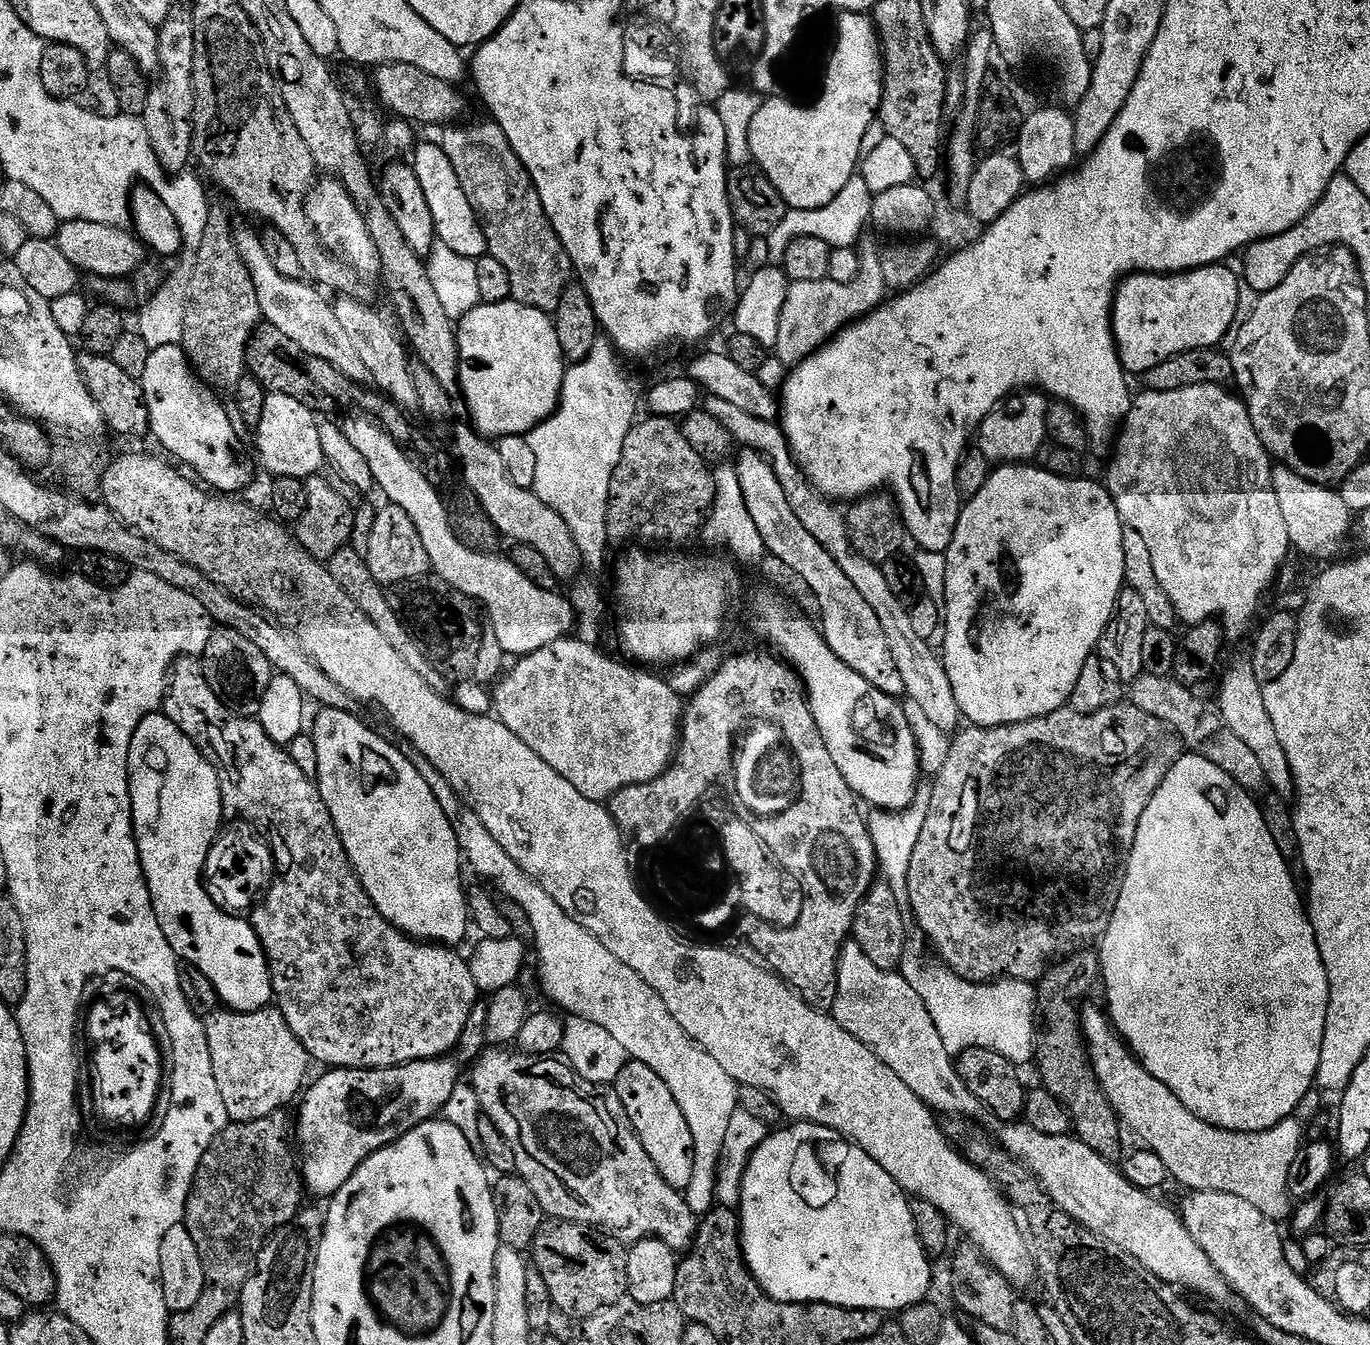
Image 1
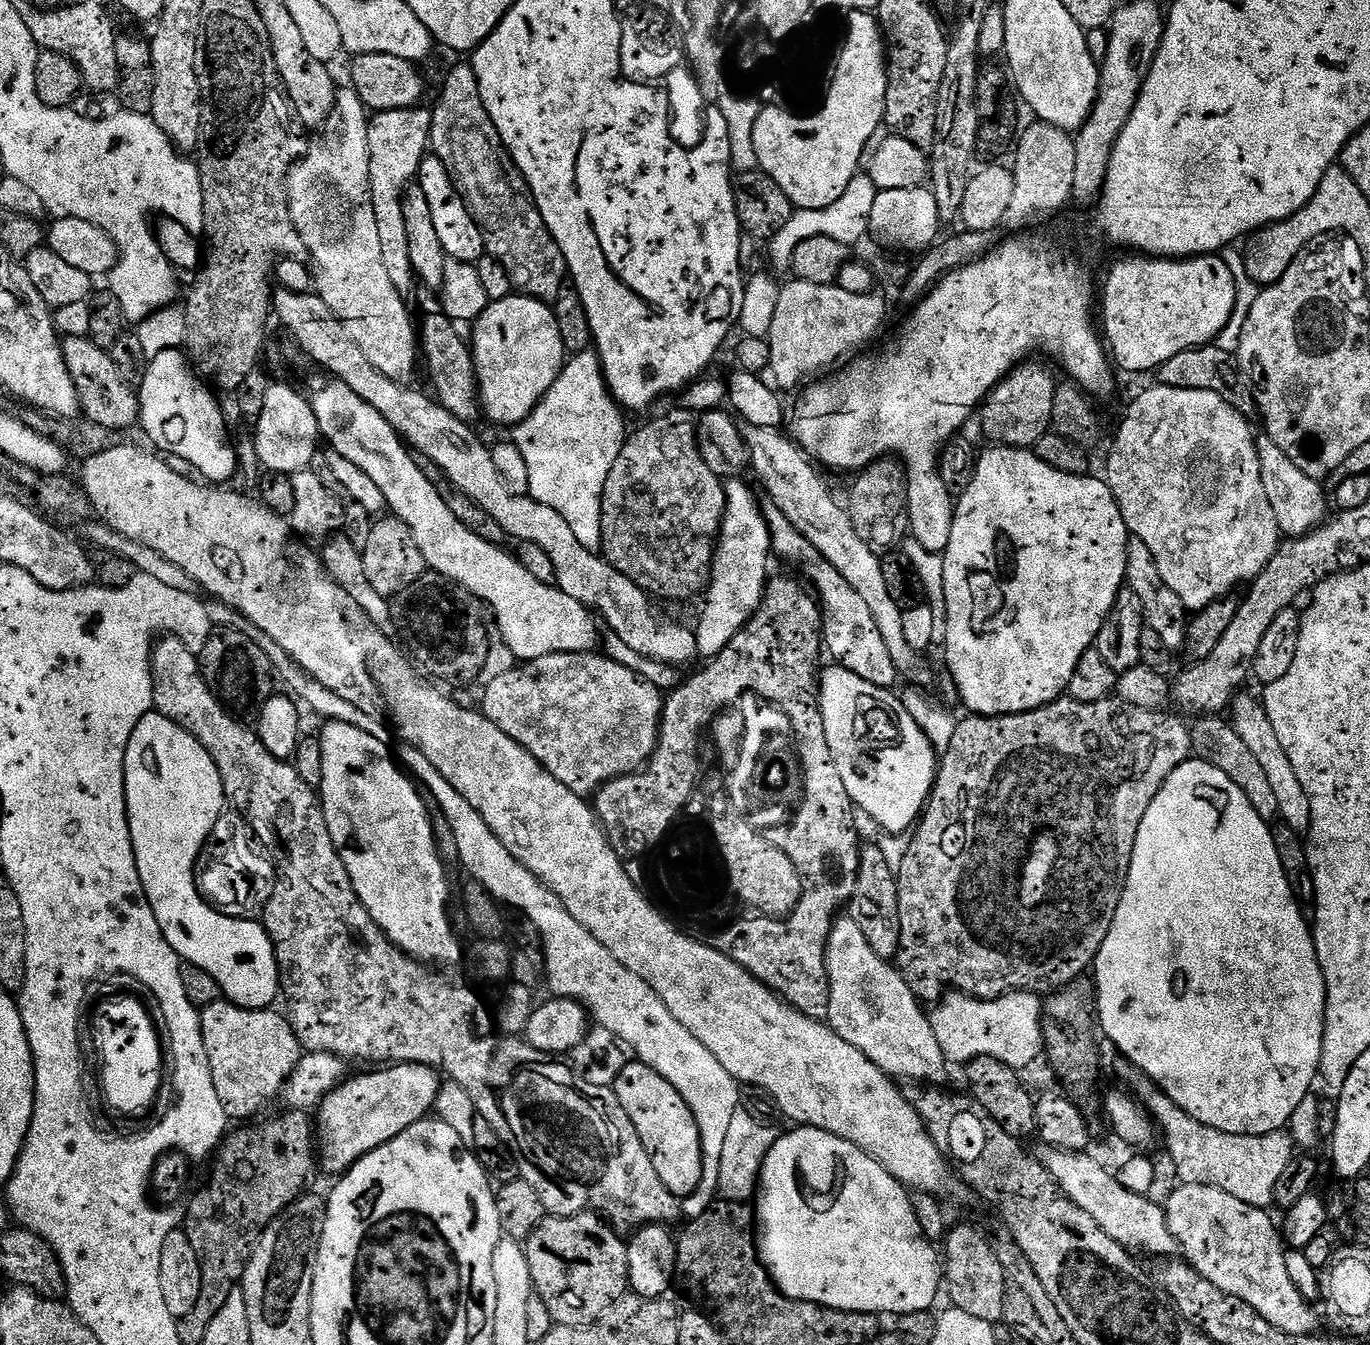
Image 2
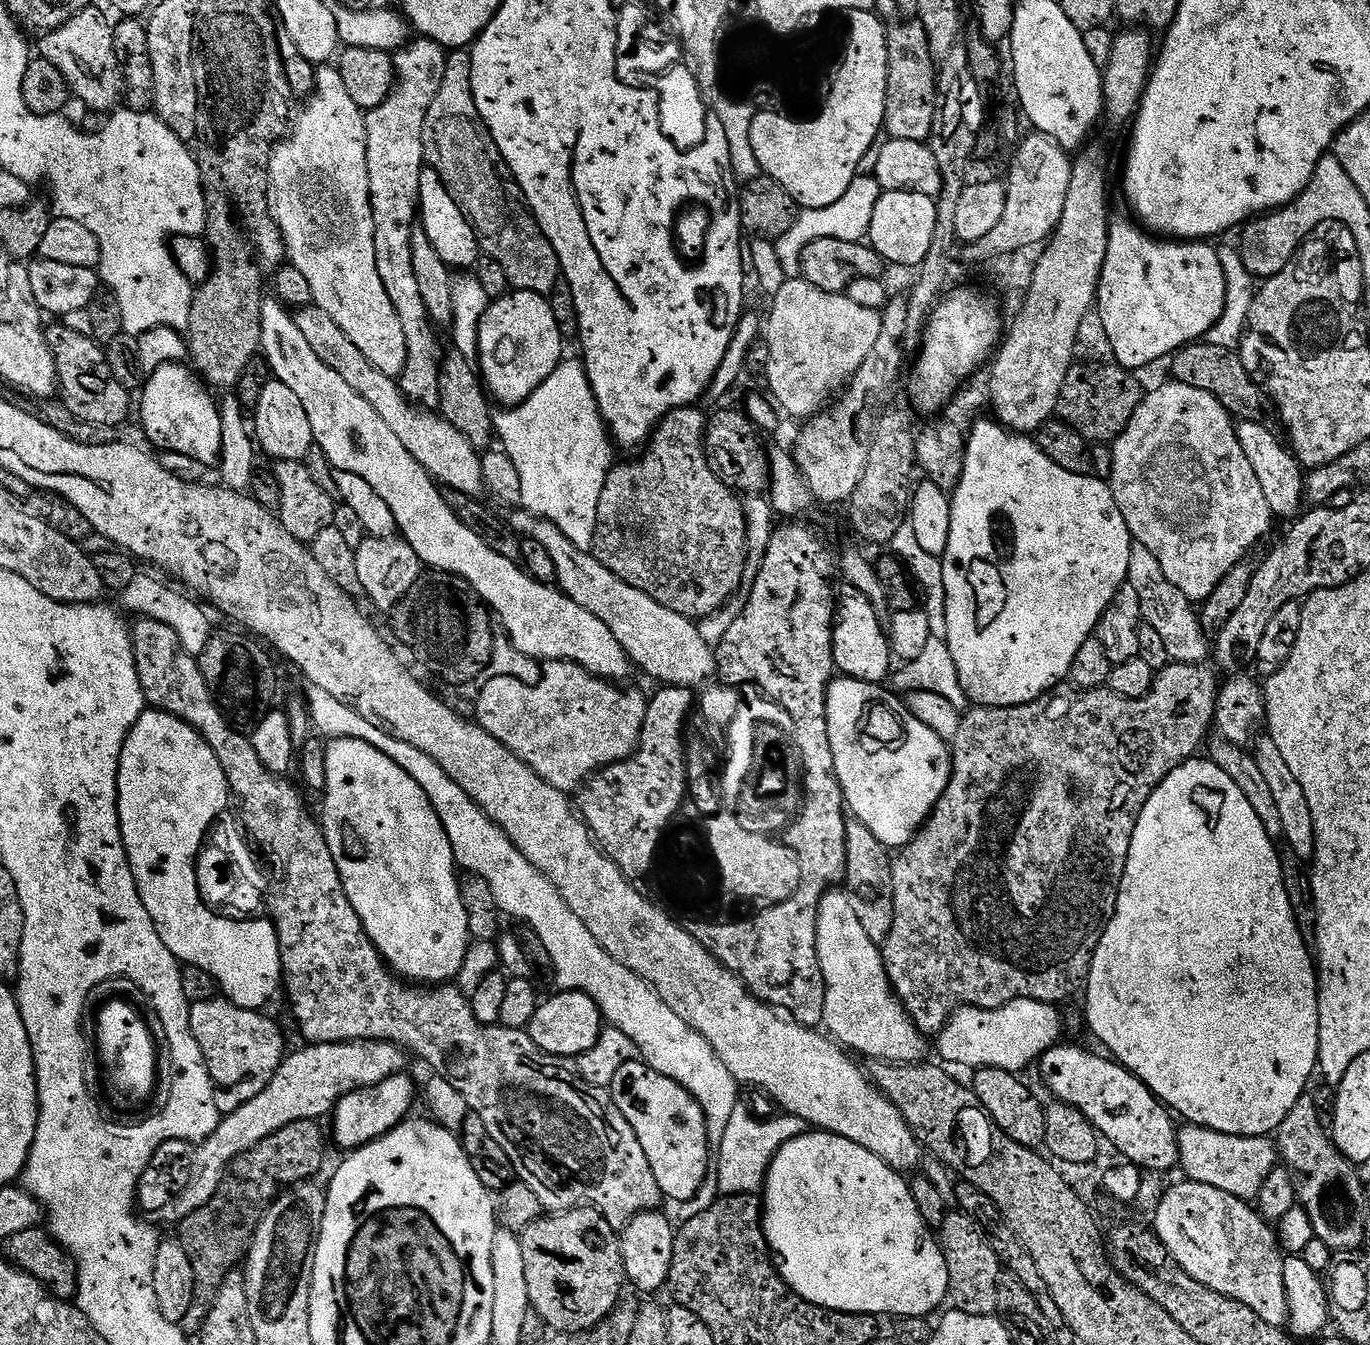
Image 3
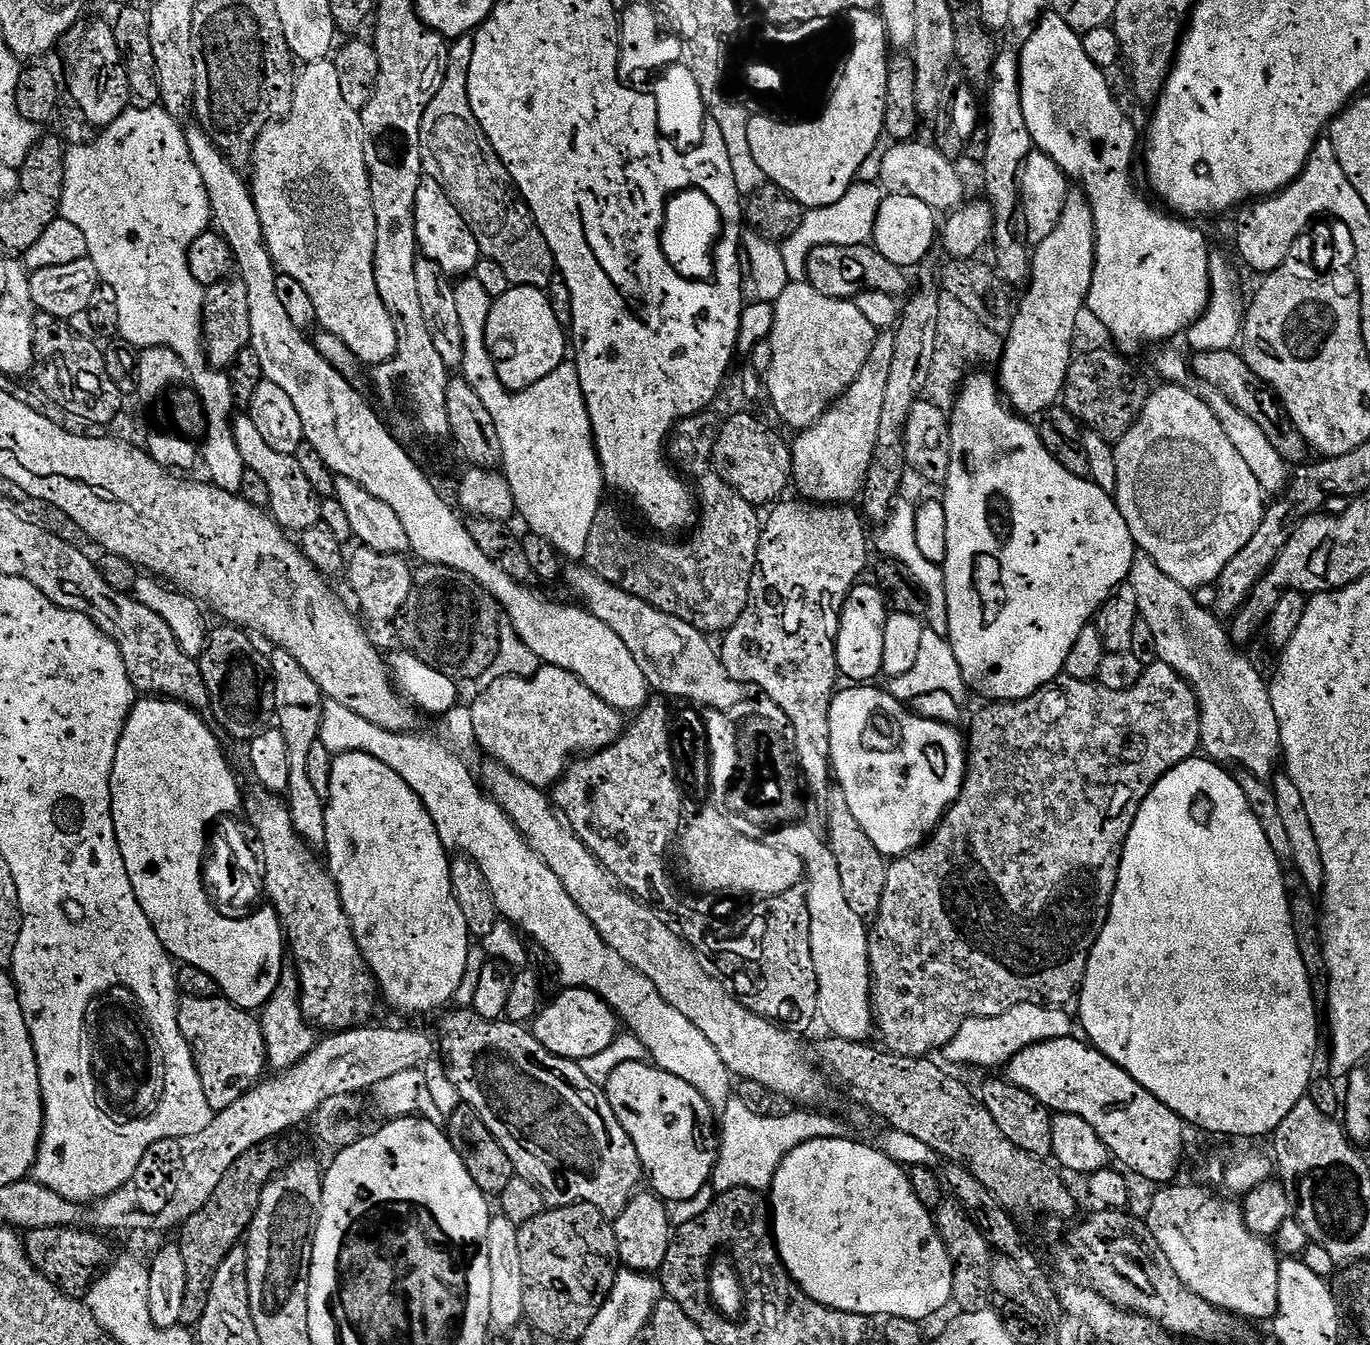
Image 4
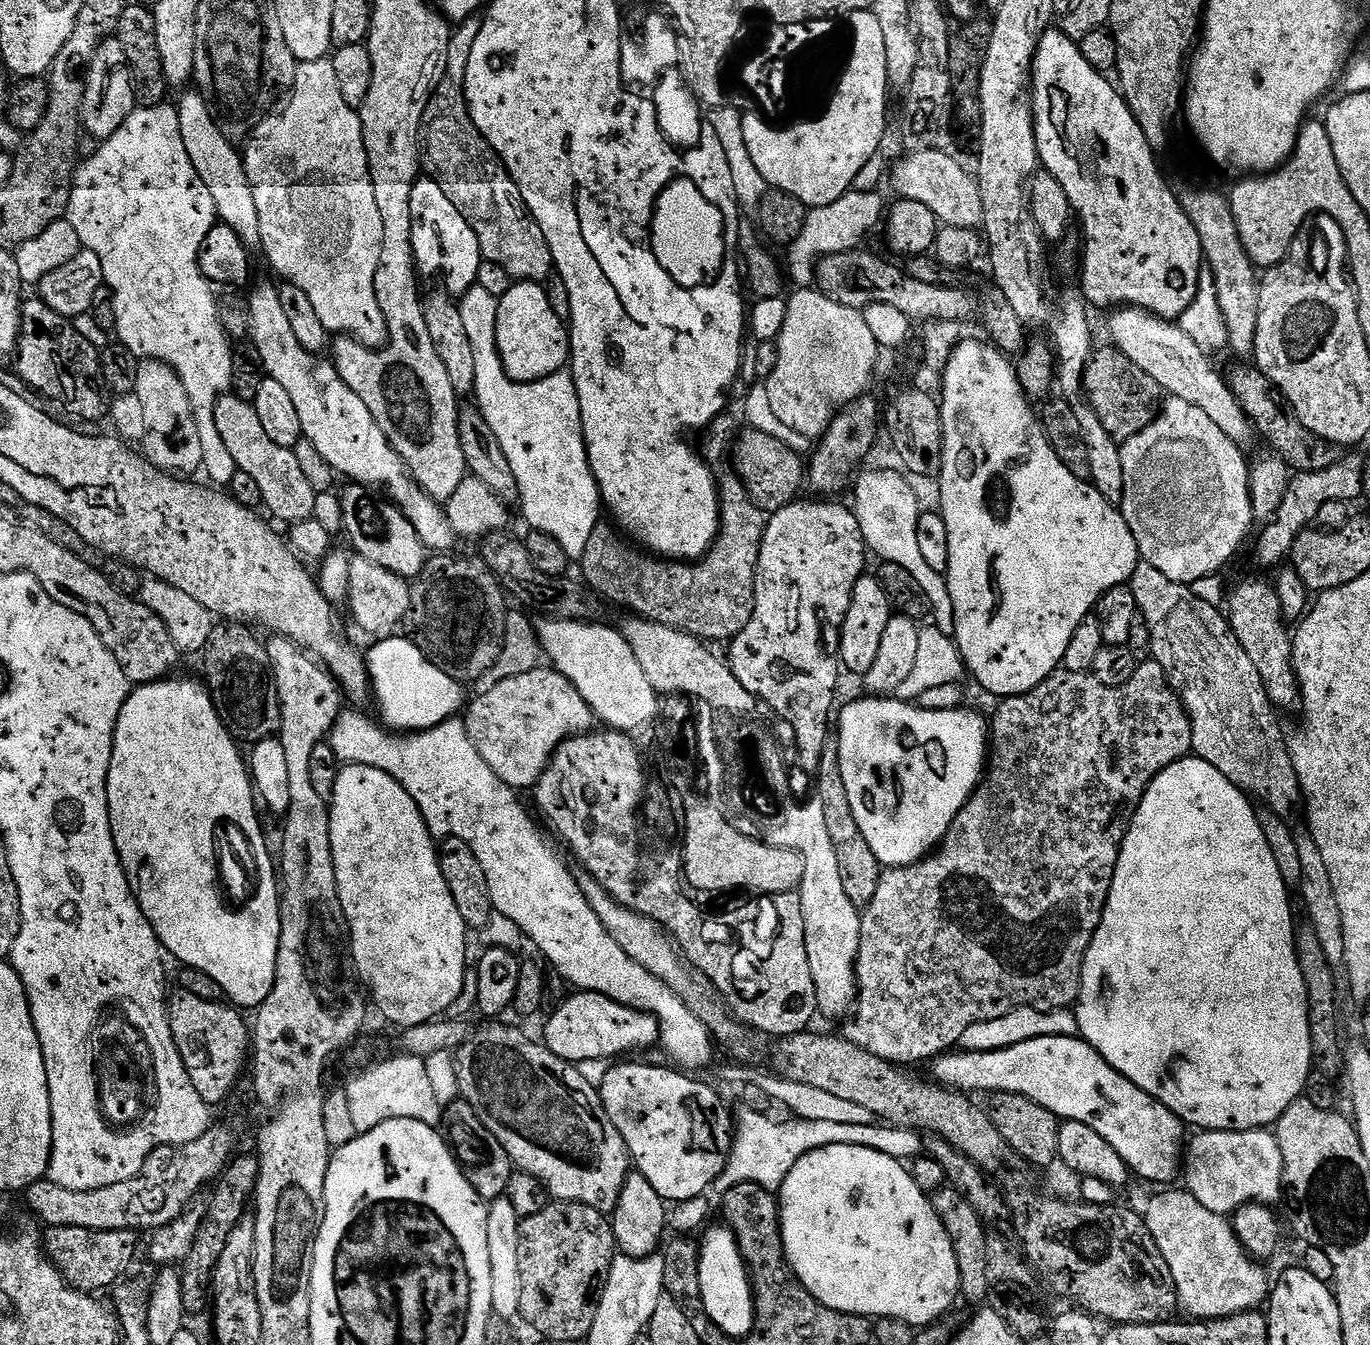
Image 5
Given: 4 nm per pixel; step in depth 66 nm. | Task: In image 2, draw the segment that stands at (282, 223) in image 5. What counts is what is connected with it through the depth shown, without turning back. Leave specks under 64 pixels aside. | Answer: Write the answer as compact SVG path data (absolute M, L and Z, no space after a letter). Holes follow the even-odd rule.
M341 87L336 94L336 106L332 110L332 115L328 117L327 124L323 125L322 131L319 133L319 135L321 134L320 144L309 143L304 155L289 168L286 177L286 197L289 204L290 218L293 219L293 226L296 227L302 242L305 243L306 249L309 250L315 295L320 296L322 302L326 302L326 306L330 306L332 313L340 319L340 323L348 331L350 338L358 346L358 350L362 350L362 354L366 354L366 362L370 362L370 366L374 366L374 370L386 374L386 378L402 384L411 381L412 371L415 370L416 364L418 368L418 328L414 323L414 316L408 313L408 308L404 305L405 297L394 286L394 282L390 282L390 274L386 274L386 262L382 262L382 242L378 242L378 222L374 218L372 191L368 185L368 179L370 178L369 119L369 109L365 108L364 103L360 101L358 94L352 87Z

